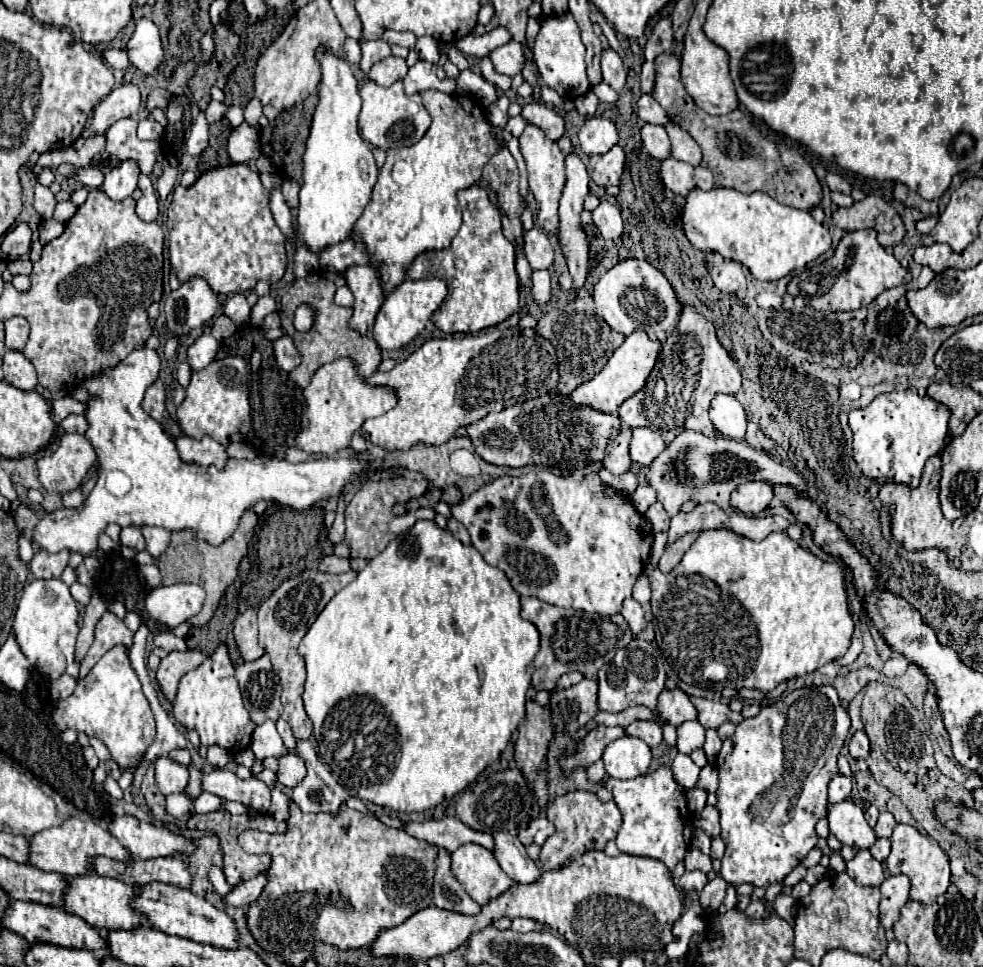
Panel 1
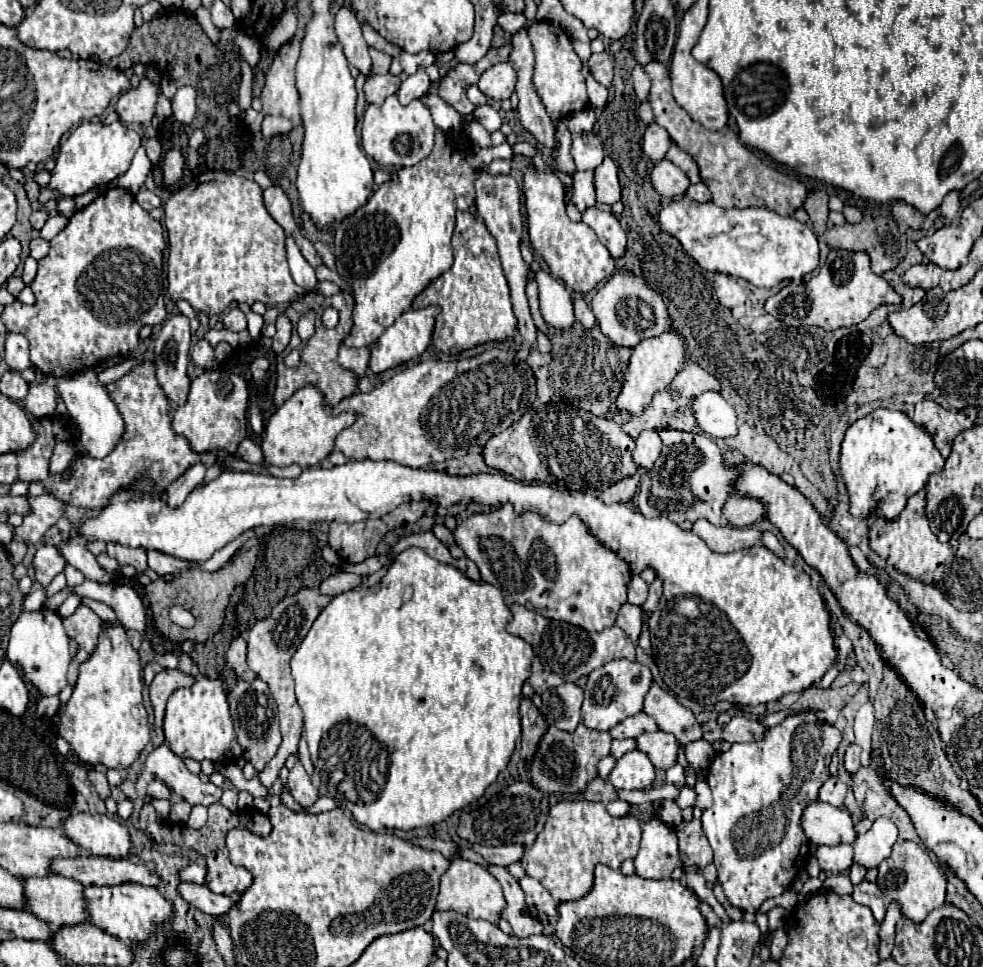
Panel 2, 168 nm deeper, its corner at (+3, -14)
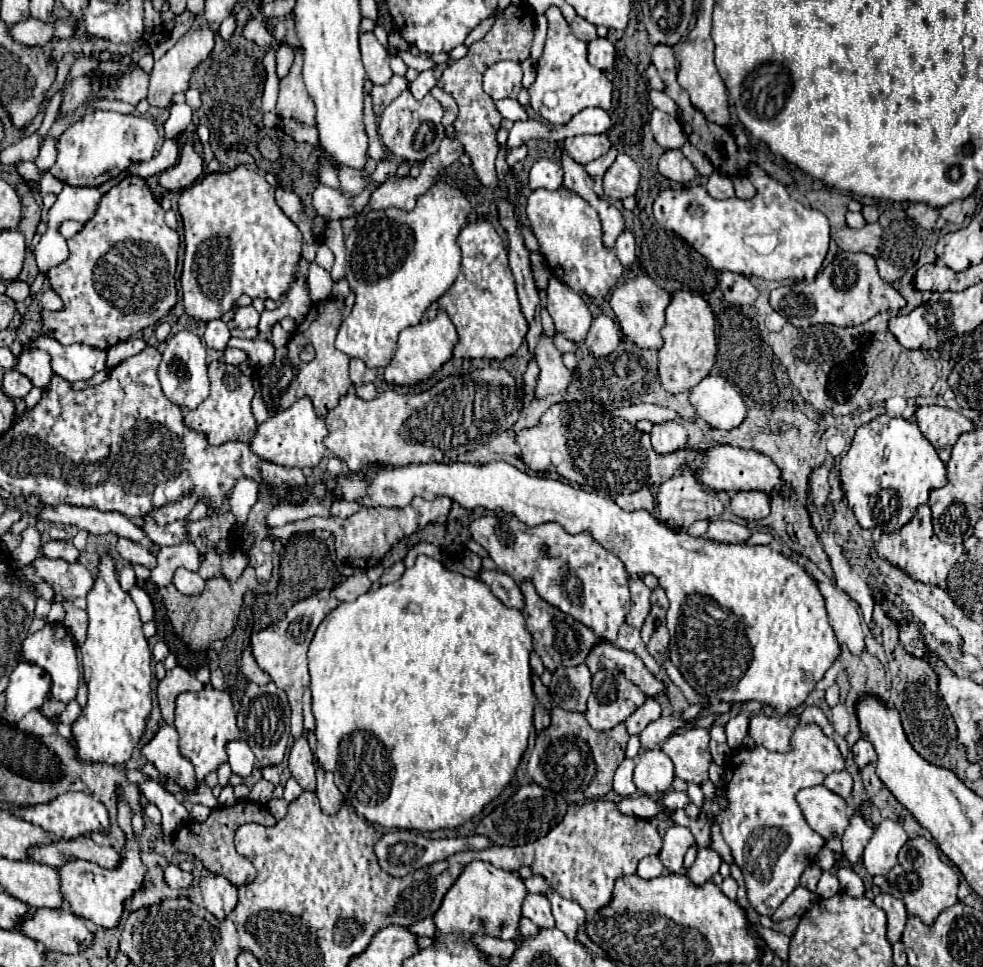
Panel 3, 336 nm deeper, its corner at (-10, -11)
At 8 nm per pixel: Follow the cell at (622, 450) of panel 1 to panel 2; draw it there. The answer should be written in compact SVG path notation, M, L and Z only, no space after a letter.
M632 474L630 478L622 478L622 482L616 482L614 486L610 486L602 492L602 500L606 504L630 500L638 488L638 482L640 482L640 474Z

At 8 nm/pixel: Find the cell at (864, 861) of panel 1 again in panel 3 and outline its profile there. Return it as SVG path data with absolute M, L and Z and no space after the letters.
M881 893L875 897L875 905L887 913L887 939L891 943L897 943L901 939L901 933L903 933L905 921L907 921L905 903L891 897L889 893Z

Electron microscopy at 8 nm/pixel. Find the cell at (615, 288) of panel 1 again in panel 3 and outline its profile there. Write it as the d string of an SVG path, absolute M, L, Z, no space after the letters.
M647 275L629 279L623 285L615 287L611 293L611 309L615 311L621 323L621 331L627 335L627 339L631 339L637 347L643 347L643 349L659 349L663 345L661 329L665 325L665 309L669 301L671 301L671 295Z

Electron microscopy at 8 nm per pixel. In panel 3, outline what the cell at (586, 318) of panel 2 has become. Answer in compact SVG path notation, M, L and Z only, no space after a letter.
M599 315L585 337L585 347L595 357L611 355L611 351L615 351L619 343L621 343L621 329L615 323L615 319L607 315Z

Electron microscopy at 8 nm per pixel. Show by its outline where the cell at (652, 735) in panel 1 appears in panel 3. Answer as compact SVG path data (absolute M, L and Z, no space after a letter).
M691 729L681 735L669 737L661 749L671 757L675 765L675 775L687 783L703 785L707 769L711 765L709 753L709 729Z

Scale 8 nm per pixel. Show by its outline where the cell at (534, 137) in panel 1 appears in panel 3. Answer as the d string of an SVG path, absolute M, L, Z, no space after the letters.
M537 189L527 199L527 219L551 273L561 283L565 283L579 295L595 299L611 293L623 273L623 265L619 263L613 249L607 249L603 245L599 215L589 203L579 199L579 195L575 195L573 191Z

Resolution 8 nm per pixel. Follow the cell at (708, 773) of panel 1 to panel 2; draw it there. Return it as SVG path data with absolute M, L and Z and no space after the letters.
M684 786L676 802L678 802L678 806L680 806L680 808L688 808L688 806L696 806L696 790L694 790L692 786Z

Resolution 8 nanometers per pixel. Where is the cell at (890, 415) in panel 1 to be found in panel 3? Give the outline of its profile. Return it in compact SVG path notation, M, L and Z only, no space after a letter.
M879 415L857 429L847 455L839 463L839 479L847 505L863 529L881 527L883 533L895 533L913 519L921 503L927 503L931 489L947 483L947 471L915 421Z

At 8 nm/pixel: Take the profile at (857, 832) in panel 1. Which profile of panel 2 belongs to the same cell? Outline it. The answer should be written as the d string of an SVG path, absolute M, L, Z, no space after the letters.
M814 802L804 810L802 828L810 842L824 846L854 844L858 838L848 810L834 808L824 802Z

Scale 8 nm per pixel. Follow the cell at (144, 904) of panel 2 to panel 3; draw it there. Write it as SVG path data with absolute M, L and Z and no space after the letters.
M123 801L119 803L117 823L127 837L127 849L123 851L123 863L119 863L119 867L105 869L105 867L99 867L97 863L83 861L83 859L73 859L65 863L63 867L57 867L59 877L61 877L61 895L63 895L63 903L67 905L67 909L73 915L79 915L107 929L117 925L121 911L123 911L123 901L137 891L137 887L143 883L143 877L145 877L145 865L139 859L139 843L131 829L131 811L127 803Z

